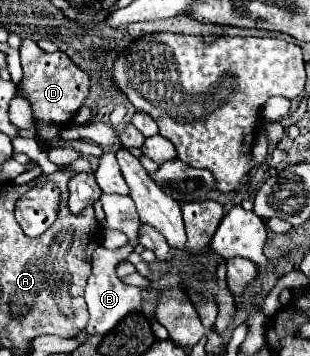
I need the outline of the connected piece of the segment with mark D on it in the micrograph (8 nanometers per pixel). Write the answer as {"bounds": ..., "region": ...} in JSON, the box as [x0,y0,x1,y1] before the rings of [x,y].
{"bounds":[17,39,89,127],"region":[[[23,39],[19,53],[21,53],[21,65],[23,65],[23,79],[17,87],[23,91],[25,99],[31,103],[33,119],[41,123],[53,123],[59,127],[69,125],[89,95],[89,75],[81,71],[63,51],[45,53],[31,39]]]}

